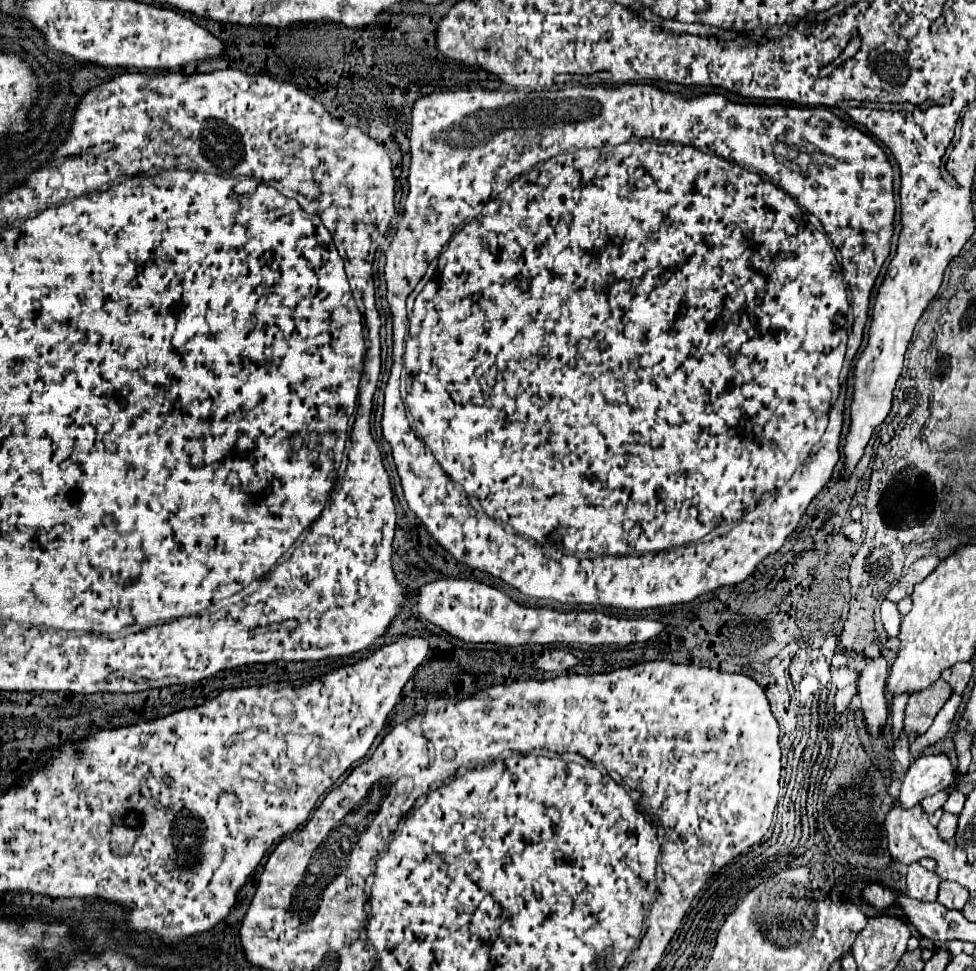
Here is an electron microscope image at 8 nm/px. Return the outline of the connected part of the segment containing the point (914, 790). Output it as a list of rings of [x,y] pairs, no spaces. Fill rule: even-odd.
[[[928,754],[914,760],[902,780],[898,802],[902,808],[912,808],[924,796],[932,796],[954,782],[954,768],[944,754]]]

